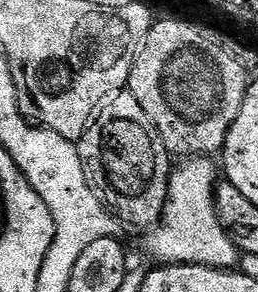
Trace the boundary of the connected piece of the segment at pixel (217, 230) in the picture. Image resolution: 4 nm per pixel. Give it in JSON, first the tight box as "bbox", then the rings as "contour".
{"bbox":[145,156,239,270],"contour":[[[198,156],[182,161],[182,166],[169,175],[169,191],[165,197],[165,210],[156,227],[148,231],[145,250],[157,264],[174,266],[209,266],[212,270],[233,270],[239,251],[217,218],[215,187],[219,174],[213,171],[208,157]]]}

